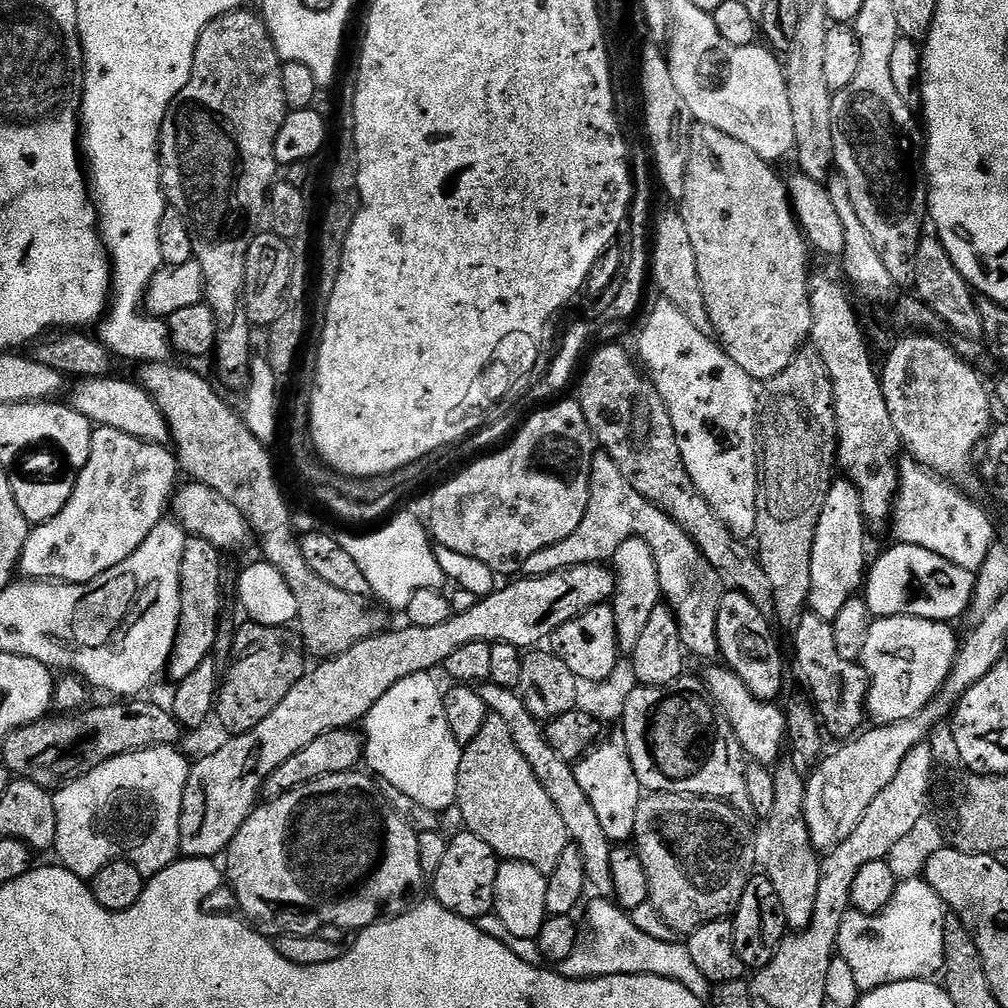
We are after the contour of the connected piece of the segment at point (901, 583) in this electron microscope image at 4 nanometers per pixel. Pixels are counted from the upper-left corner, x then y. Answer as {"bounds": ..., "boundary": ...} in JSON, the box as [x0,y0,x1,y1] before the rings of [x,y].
{"bounds":[862,543,976,622],"boundary":[[[893,543],[889,552],[884,552],[876,561],[871,561],[863,582],[862,598],[868,604],[869,613],[873,617],[881,616],[913,616],[923,620],[943,620],[956,622],[963,612],[967,613],[972,606],[972,595],[976,589],[976,577],[962,566],[951,564],[946,558],[940,557],[922,546]]]}

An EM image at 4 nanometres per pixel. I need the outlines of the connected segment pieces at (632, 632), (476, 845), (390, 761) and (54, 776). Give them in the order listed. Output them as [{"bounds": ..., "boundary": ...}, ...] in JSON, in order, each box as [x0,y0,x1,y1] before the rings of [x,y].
[{"bounds":[610,536,662,654],"boundary":[[[635,536],[618,546],[612,555],[610,567],[616,574],[616,592],[610,603],[614,610],[614,626],[618,630],[618,646],[621,653],[631,654],[646,631],[650,614],[654,614],[656,607],[662,603],[658,562],[654,562],[654,550],[650,550],[642,538]]]},{"bounds":[430,830,501,922],"boundary":[[[460,830],[456,837],[451,837],[446,846],[446,854],[438,870],[431,873],[430,888],[435,903],[441,904],[450,914],[458,914],[463,920],[479,922],[495,909],[494,882],[498,882],[498,870],[501,859],[496,852],[482,842],[474,833]]]},{"bounds":[362,672,462,814],"boundary":[[[426,672],[402,678],[374,702],[362,721],[364,760],[384,784],[402,790],[418,806],[444,814],[456,803],[462,745],[450,734],[444,692],[432,678]]]},{"bounds":[2,698,182,790],"boundary":[[[148,698],[112,702],[116,704],[104,704],[101,708],[89,707],[75,714],[56,714],[22,726],[2,741],[2,763],[13,777],[33,780],[38,786],[49,790],[59,790],[68,781],[84,776],[110,758],[141,752],[147,748],[179,745],[182,729],[171,711],[165,705],[163,708],[152,700],[144,699]]]}]

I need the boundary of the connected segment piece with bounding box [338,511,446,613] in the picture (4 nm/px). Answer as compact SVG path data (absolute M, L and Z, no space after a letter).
M403 512L393 515L387 523L380 526L385 528L377 527L372 530L377 532L372 532L369 536L351 536L348 532L339 533L338 536L342 550L346 550L350 558L354 558L358 570L362 570L366 582L370 582L372 596L400 613L408 609L410 598L414 598L418 590L443 589L446 584L442 566L438 566L436 548L430 539L429 529L422 523L421 517L419 520L418 517Z

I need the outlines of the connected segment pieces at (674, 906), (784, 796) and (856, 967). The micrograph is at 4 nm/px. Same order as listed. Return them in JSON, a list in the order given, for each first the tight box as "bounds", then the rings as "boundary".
[{"bounds":[634,792,757,934],"boundary":[[[653,792],[641,799],[638,822],[634,822],[634,847],[642,858],[642,866],[646,866],[646,878],[650,878],[651,907],[656,907],[666,927],[691,934],[706,926],[706,922],[726,920],[735,913],[746,886],[757,871],[756,836],[748,823],[731,804],[722,800],[679,792]]]},{"bounds":[766,764,821,932],"boundary":[[[783,764],[772,774],[774,814],[766,817],[768,832],[772,835],[772,853],[768,856],[766,875],[770,882],[774,882],[774,891],[782,901],[782,910],[786,914],[789,929],[792,932],[801,932],[806,926],[810,926],[810,918],[814,914],[814,901],[818,899],[821,857],[812,847],[810,830],[807,829],[804,817],[807,790],[805,773],[800,773],[792,764]]]},{"bounds":[838,879,946,990],"boundary":[[[901,879],[894,898],[876,916],[850,910],[842,918],[838,956],[846,960],[861,990],[881,988],[894,982],[932,980],[944,966],[944,918],[946,909],[927,880]]]}]

